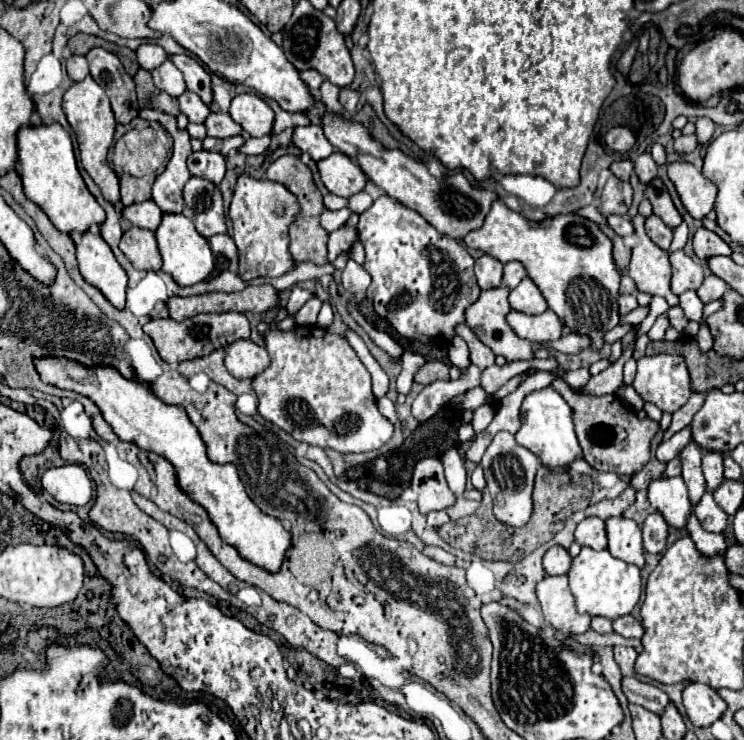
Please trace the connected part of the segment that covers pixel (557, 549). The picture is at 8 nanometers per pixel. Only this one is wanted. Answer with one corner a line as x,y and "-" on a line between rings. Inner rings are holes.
552,546
546,554
544,554
544,570
550,576
558,576
558,574
566,574
570,570
570,554
566,548
562,546

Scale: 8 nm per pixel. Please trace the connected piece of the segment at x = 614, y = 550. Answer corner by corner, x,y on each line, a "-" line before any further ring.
624,516
618,518
606,518
606,532
608,532
608,550
612,556
628,562
628,564
636,564
636,566
644,566
644,548
642,548
642,532
640,526
634,520
628,520

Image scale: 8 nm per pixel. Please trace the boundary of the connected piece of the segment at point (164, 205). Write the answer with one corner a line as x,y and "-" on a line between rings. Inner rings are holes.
144,108
144,110
140,110
140,118
160,122
174,138
174,154
172,154
166,170
156,178
156,182
152,186
152,200
158,204
158,208
162,212
182,212
182,208
184,208
182,188
190,178
188,166
186,166
186,160
192,154
190,134
186,130
178,128
178,122
174,116
164,114
160,110

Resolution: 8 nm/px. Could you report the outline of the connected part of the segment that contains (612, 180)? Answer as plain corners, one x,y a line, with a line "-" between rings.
610,176
600,192
600,212
624,216
632,204
632,186
630,182
620,182
620,178

